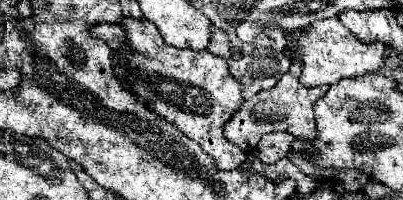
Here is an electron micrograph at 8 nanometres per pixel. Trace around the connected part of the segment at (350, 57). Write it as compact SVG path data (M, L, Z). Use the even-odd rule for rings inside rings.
M337 18L321 20L317 24L309 24L299 32L295 38L293 48L285 50L291 62L301 62L303 64L303 76L299 82L303 86L331 86L339 82L341 78L351 78L351 76L361 76L367 72L377 72L383 66L383 54L385 48L381 42L359 42L349 28L341 24Z

